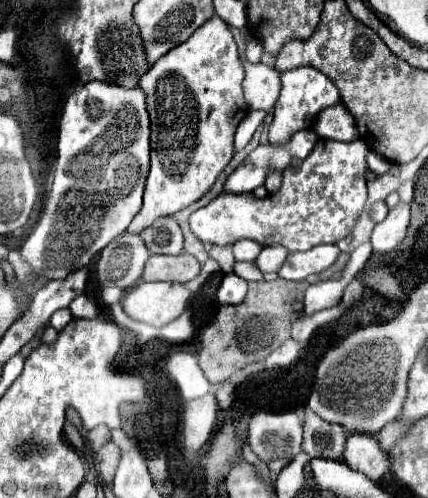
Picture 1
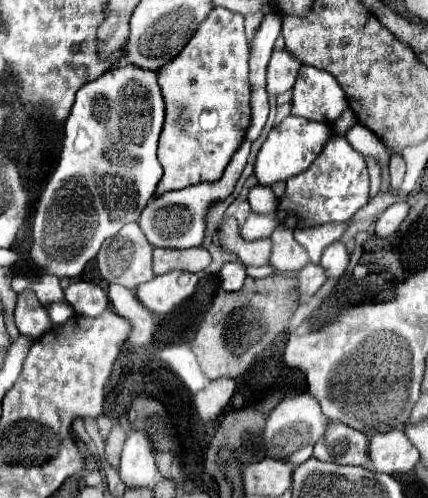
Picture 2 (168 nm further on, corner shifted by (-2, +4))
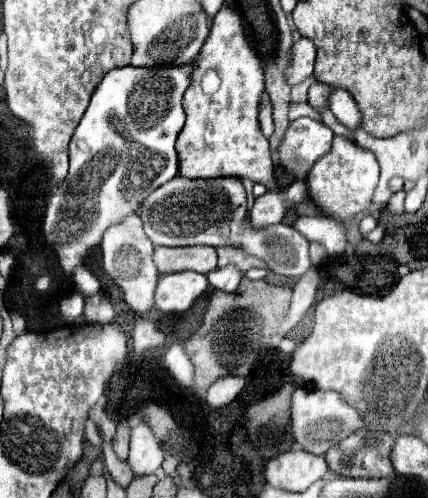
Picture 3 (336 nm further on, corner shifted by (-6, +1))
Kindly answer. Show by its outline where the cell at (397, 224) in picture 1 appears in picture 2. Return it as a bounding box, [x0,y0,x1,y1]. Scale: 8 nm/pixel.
[376,201,410,238]

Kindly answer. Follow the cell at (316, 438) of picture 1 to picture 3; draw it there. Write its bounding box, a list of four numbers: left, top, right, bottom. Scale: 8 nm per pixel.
[326,429,394,479]

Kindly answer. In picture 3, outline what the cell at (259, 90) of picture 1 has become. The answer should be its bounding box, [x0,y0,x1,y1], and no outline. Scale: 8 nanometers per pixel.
[288,37,316,85]

